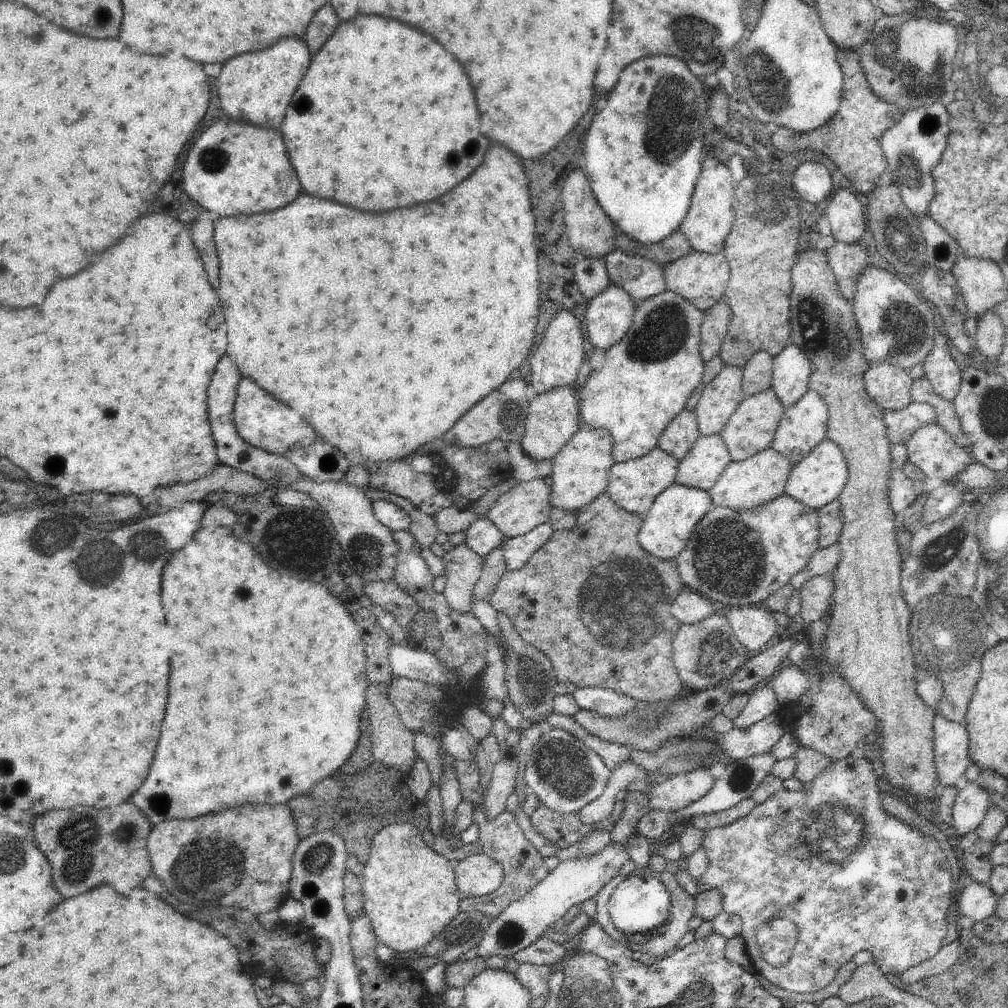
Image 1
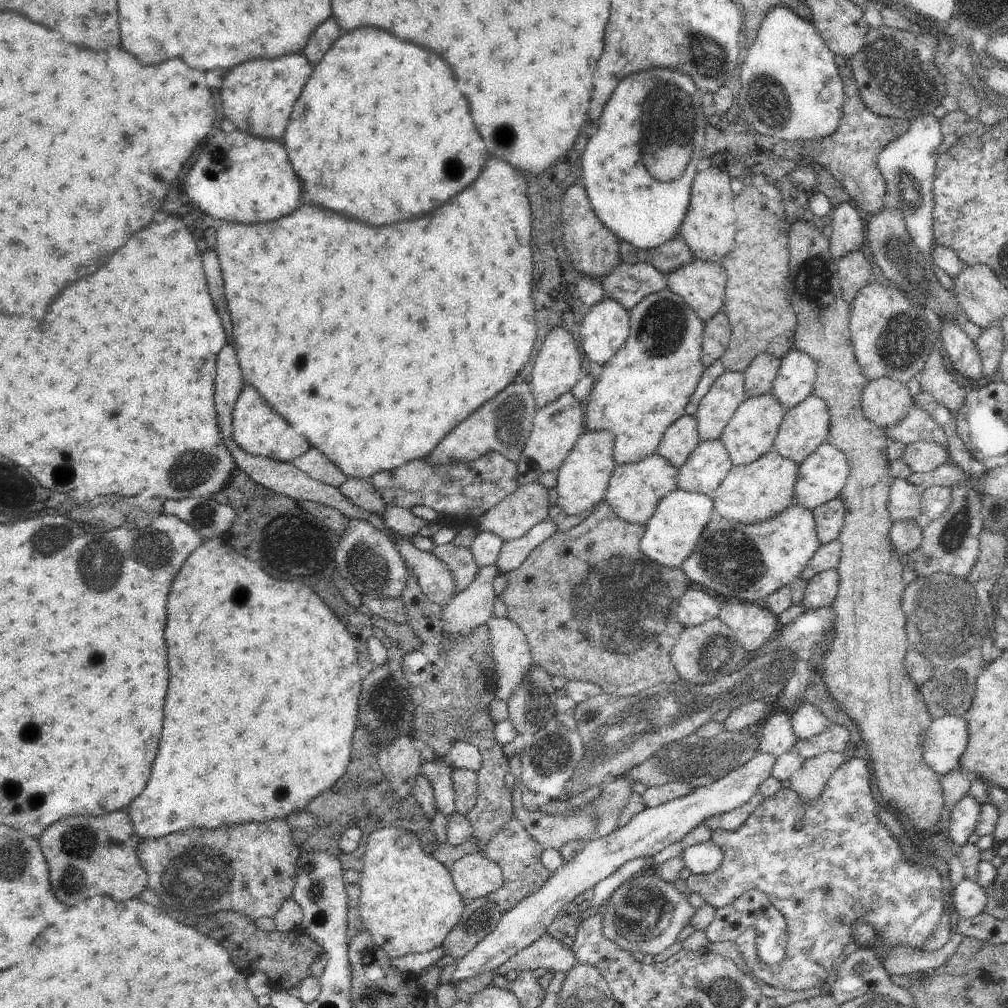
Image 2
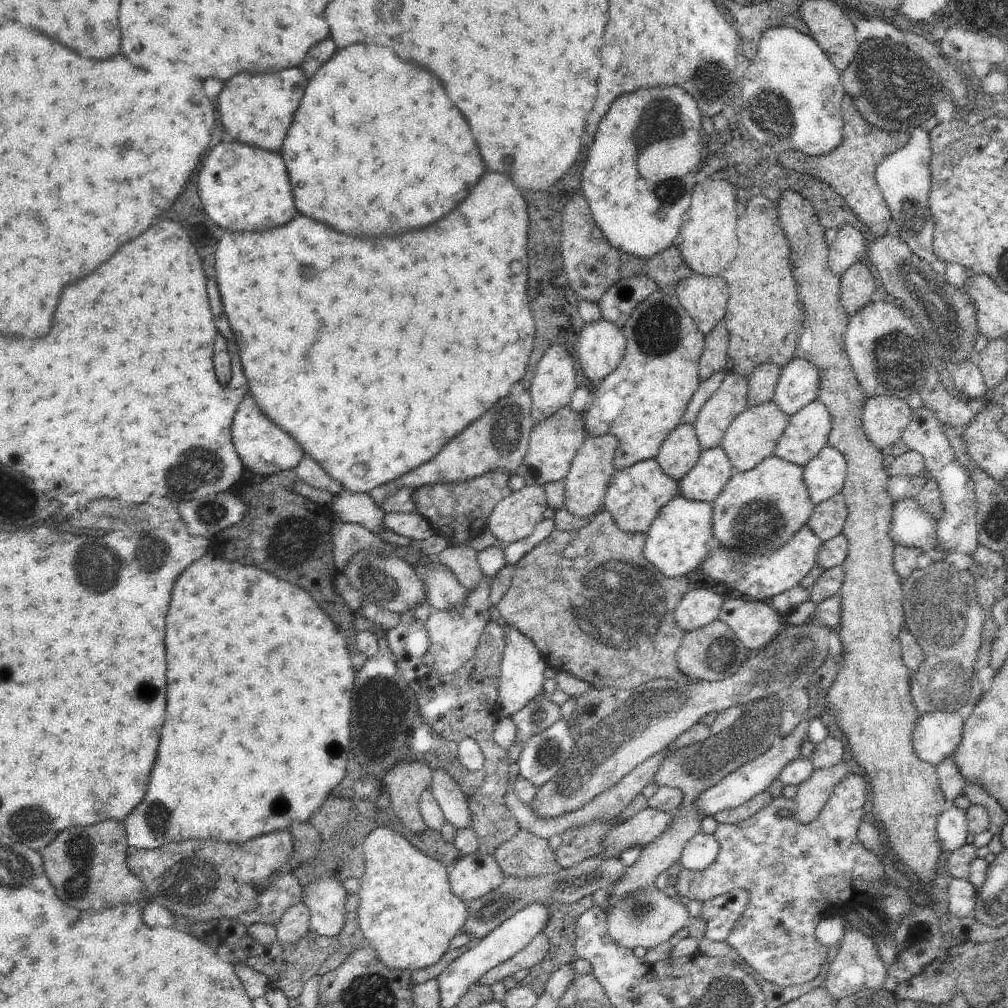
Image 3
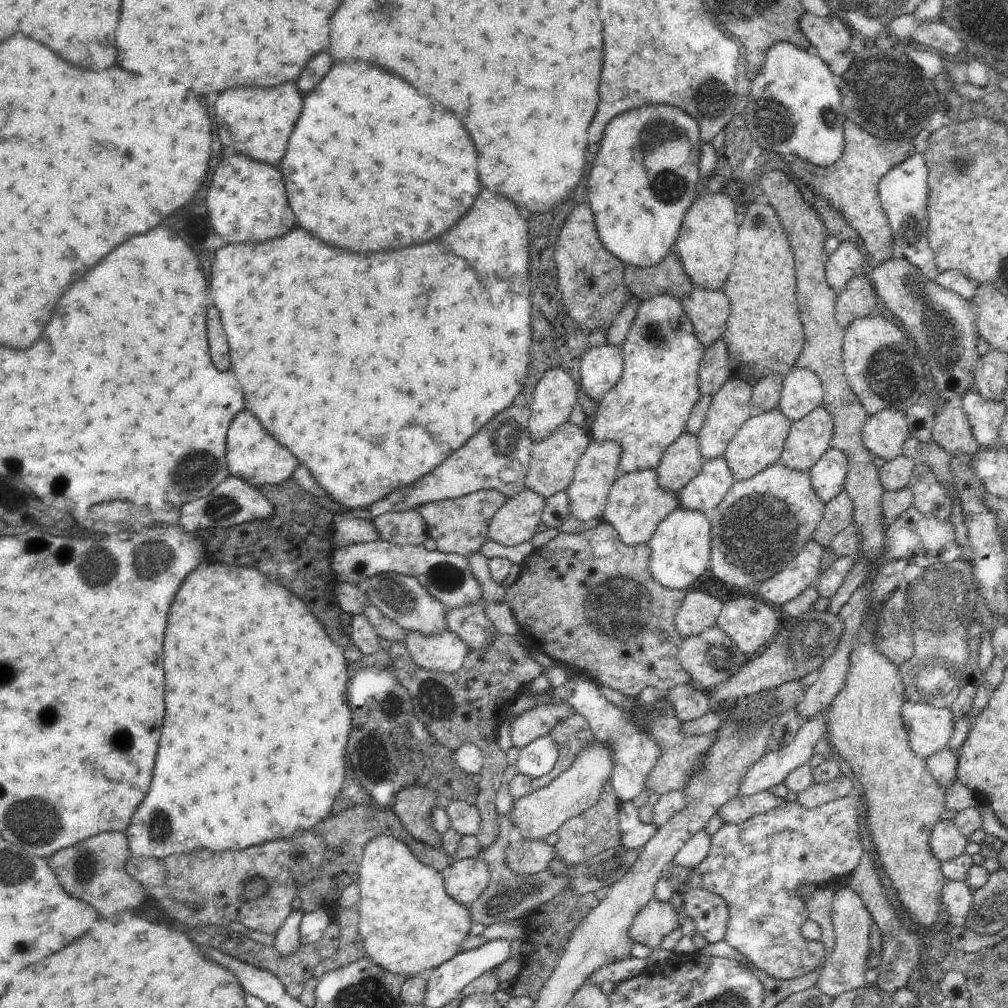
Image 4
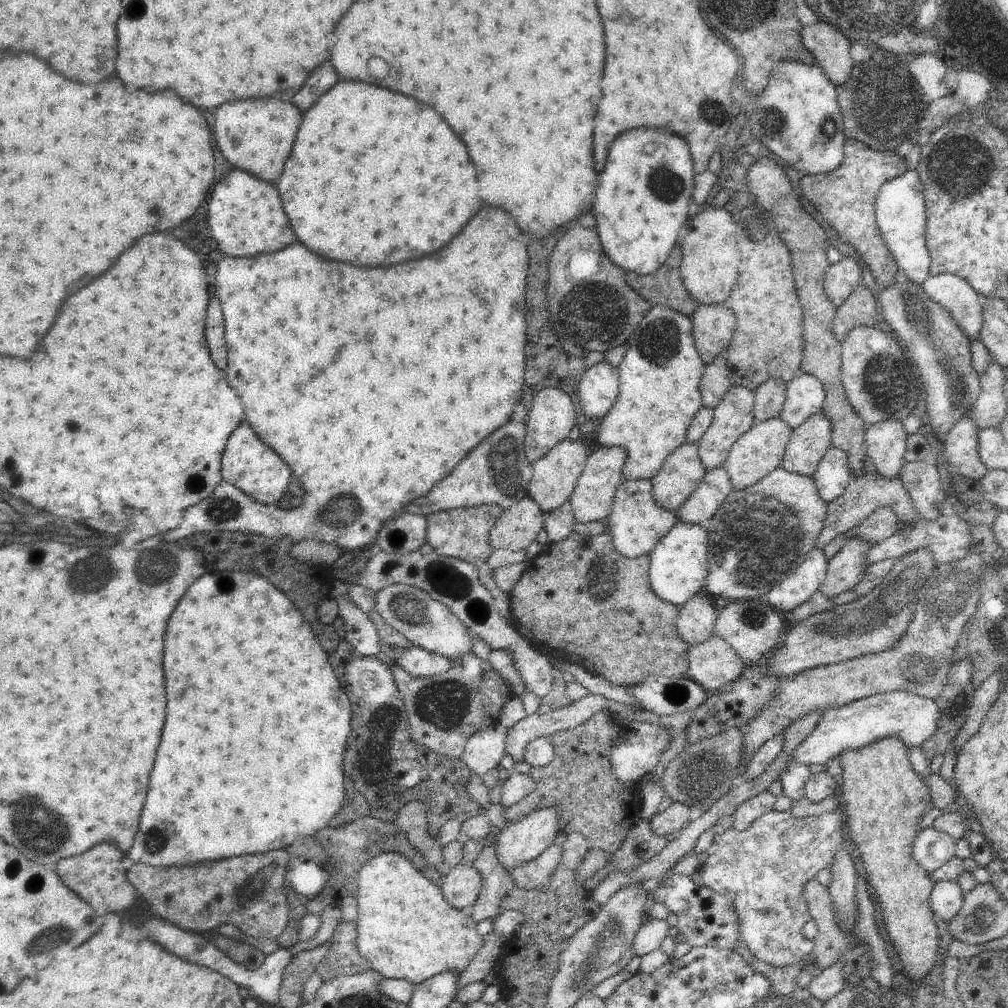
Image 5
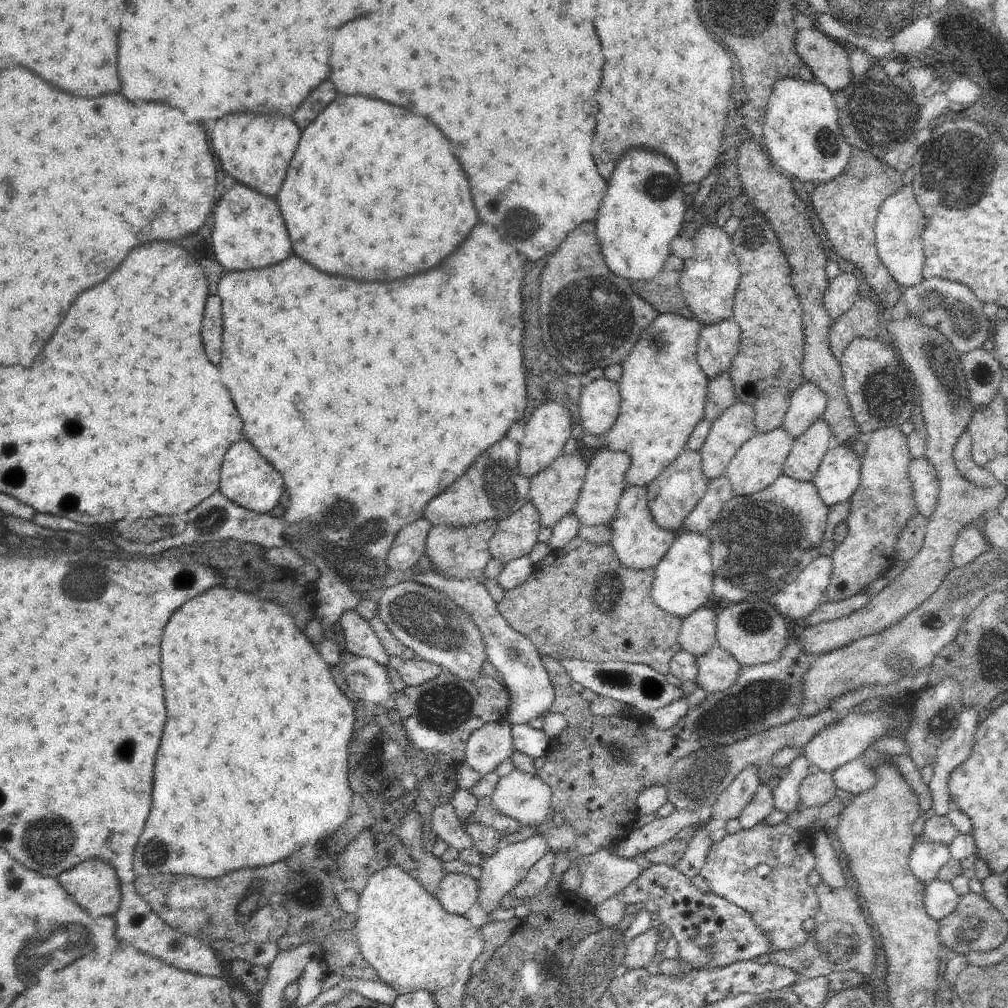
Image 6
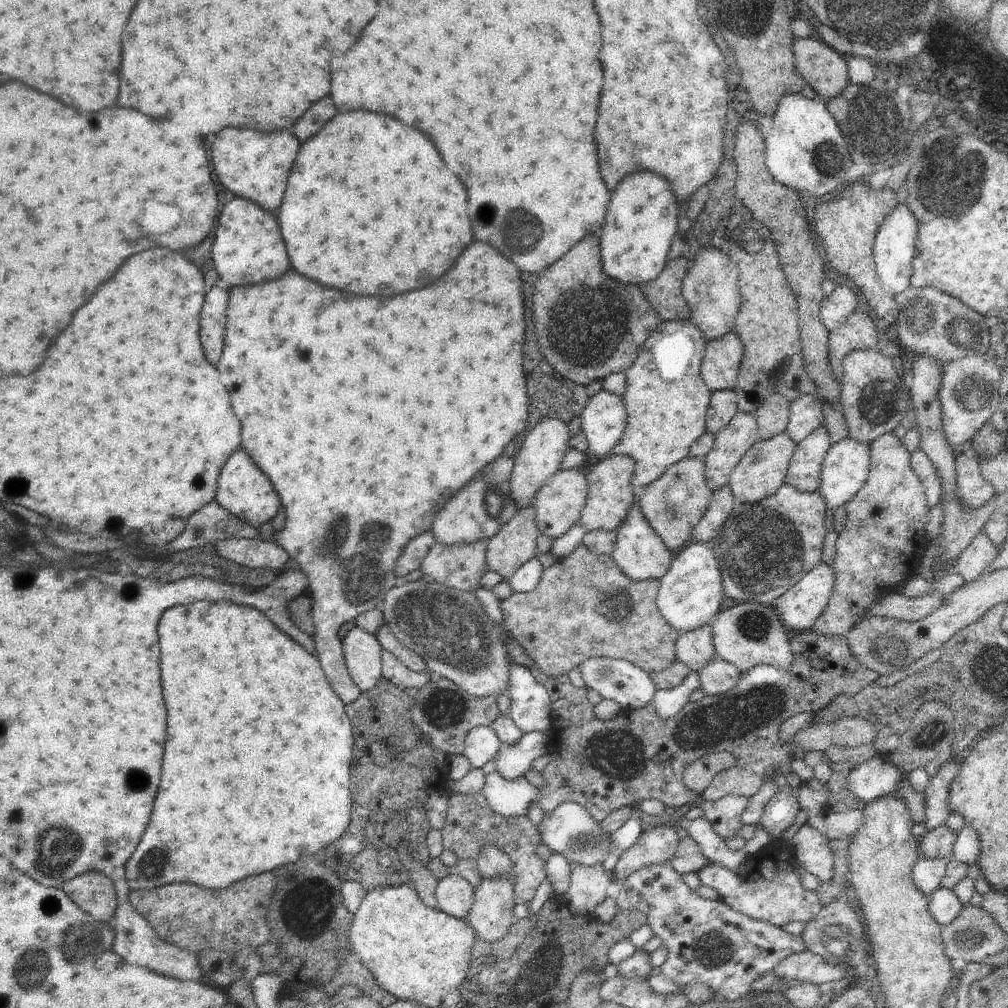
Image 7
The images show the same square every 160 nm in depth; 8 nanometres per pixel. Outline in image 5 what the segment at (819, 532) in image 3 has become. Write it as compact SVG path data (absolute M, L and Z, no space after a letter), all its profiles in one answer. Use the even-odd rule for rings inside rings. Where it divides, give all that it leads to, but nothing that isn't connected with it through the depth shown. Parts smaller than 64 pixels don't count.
M867 473L864 476L860 476L860 478L852 479L850 484L846 486L846 490L833 502L827 504L826 521L818 536L816 548L823 550L834 538L848 532L848 530L852 530L854 526L864 522L872 512L875 512L882 506L890 506L892 508L897 515L898 525L901 527L911 524L919 518L920 513L916 511L914 503L908 492L904 490L900 478L902 478L901 474L898 474L896 478L884 478L880 474Z

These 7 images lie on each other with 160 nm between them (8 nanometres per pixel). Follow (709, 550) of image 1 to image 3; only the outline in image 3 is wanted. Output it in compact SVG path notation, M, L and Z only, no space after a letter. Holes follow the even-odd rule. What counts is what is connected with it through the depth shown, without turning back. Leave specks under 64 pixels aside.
M806 524L789 541L768 556L740 554L736 550L720 548L716 538L712 538L709 555L699 565L700 574L716 582L723 582L728 587L738 590L744 597L757 601L770 602L779 594L800 585L800 581L816 566L821 549L819 536L816 536Z

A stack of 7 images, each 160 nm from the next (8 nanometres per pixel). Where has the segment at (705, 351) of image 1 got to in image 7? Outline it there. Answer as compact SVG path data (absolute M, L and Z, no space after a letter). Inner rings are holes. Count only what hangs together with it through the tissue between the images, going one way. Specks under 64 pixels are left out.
M734 390L713 392L707 410L705 430L716 435L736 416L738 411Z

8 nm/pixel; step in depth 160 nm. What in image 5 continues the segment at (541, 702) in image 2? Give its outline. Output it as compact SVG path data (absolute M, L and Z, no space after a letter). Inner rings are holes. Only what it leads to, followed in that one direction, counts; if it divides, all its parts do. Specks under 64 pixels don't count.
M588 694L570 706L562 706L559 710L547 714L532 714L516 722L508 729L506 751L515 762L524 761L526 746L536 738L552 737L556 732L570 730L586 722L600 710L608 708L610 701L606 696Z

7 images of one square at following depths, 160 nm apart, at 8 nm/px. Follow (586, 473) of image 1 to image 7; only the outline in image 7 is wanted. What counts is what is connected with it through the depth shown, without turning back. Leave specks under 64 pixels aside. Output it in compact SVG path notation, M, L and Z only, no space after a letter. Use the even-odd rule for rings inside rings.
M630 455L608 456L600 460L587 475L589 493L578 524L586 533L596 529L616 531L626 520L629 510L638 494L631 483L635 471L635 460Z

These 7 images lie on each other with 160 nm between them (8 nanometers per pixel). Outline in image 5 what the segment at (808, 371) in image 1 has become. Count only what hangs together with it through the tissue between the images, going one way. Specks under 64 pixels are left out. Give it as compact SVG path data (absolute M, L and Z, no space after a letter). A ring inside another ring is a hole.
M798 374L787 383L783 409L778 417L792 430L797 429L812 415L821 412L824 401L825 388L818 378Z

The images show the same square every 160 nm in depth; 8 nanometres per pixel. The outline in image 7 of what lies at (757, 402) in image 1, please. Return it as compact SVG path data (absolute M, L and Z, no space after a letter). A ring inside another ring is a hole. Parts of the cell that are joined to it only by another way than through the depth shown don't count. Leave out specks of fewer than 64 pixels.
M785 430L782 434L767 441L760 441L750 448L729 476L729 485L735 498L734 507L744 503L760 502L776 491L785 482L787 468L797 444Z

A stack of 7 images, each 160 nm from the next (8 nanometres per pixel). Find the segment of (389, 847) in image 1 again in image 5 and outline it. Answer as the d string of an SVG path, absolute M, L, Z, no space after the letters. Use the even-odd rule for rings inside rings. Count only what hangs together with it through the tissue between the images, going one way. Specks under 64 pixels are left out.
M383 852L378 856L375 856L373 859L367 860L362 867L362 870L359 872L359 888L358 894L356 894L358 899L358 918L357 918L357 949L359 950L360 956L365 958L372 968L376 971L381 978L384 979L402 979L410 980L416 985L420 985L422 982L432 978L434 974L440 974L440 972L454 972L456 976L462 975L462 972L469 968L472 964L472 961L475 959L476 954L482 948L482 938L476 930L476 922L464 914L461 910L450 906L448 902L444 899L444 894L442 894L441 886L437 886L428 880L420 870L417 870L414 867L413 863L410 863L402 854L398 852Z

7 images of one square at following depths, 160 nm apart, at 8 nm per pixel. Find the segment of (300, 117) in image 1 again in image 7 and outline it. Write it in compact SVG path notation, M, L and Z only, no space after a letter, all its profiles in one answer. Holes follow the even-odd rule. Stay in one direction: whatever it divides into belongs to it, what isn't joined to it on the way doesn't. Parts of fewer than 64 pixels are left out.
M360 110L360 112L348 112L348 114L334 116L314 138L310 138L308 142L302 144L298 158L294 162L294 168L292 168L290 180L288 180L284 202L278 210L278 226L284 236L284 242L286 242L286 248L290 254L290 262L292 262L294 270L300 272L302 276L316 280L324 286L336 288L336 290L356 294L356 296L396 296L402 292L412 292L422 286L434 284L442 274L446 274L450 270L450 266L456 262L456 258L472 242L474 236L470 230L466 202L468 202L466 188L444 166L438 150L430 144L430 140L424 134L420 134L414 128L402 126L398 120L394 120L390 116L380 116L374 112Z

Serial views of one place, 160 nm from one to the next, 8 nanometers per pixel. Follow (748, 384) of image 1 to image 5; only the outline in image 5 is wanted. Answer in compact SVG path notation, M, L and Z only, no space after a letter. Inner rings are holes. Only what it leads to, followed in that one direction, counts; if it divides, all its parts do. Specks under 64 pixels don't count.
M769 378L755 390L753 417L763 423L779 416L785 401L787 383L782 379Z

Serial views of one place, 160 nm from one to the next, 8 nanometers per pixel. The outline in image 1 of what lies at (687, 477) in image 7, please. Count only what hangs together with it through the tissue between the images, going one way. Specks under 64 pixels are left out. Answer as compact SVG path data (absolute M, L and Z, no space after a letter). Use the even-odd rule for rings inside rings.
M685 408L662 433L658 447L681 461L701 436L695 412Z

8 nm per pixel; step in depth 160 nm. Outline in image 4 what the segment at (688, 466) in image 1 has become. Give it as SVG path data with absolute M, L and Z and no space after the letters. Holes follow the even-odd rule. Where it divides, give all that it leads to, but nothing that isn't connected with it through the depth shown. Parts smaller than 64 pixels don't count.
M724 456L705 461L698 476L679 492L680 508L710 515L733 483L730 467Z

